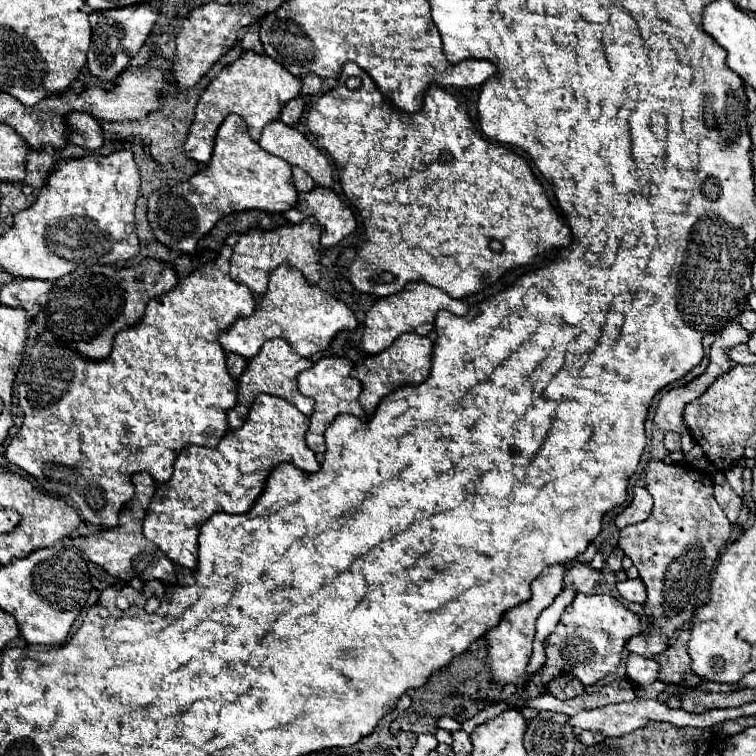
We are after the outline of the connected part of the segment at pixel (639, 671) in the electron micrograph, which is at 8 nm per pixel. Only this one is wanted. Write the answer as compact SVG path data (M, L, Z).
M629 653L629 657L627 657L627 675L631 677L631 681L635 681L641 687L651 685L653 681L657 681L659 663L653 657L641 657L641 655Z

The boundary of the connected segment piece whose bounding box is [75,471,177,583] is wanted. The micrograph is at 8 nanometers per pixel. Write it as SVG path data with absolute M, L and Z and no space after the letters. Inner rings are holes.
M137 473L133 475L133 485L135 485L135 499L127 503L119 515L119 525L113 529L107 529L103 533L95 533L89 537L79 537L75 539L75 545L93 561L95 565L101 565L109 575L121 579L121 581L131 581L135 577L143 581L153 581L159 579L163 583L175 583L175 565L173 561L151 541L143 537L143 517L145 517L145 507L149 507L149 501L155 493L155 479L149 473Z

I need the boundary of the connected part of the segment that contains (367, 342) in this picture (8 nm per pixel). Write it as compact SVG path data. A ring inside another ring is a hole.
M413 281L413 283L407 283L403 287L401 293L395 293L391 297L385 297L385 299L379 299L365 315L365 331L363 331L363 341L361 341L361 347L363 351L375 355L379 351L385 351L387 347L393 345L393 341L403 335L403 333L417 333L417 335L429 335L433 325L435 325L435 317L441 309L447 309L459 317L463 317L467 311L469 311L469 305L465 309L465 301L459 301L459 299L453 299L449 297L445 291L437 289L437 287L431 287L427 283L421 283L421 281Z

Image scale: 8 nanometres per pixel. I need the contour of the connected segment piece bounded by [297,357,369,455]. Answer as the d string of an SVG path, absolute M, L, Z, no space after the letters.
M323 357L321 361L317 361L311 369L303 371L297 377L299 383L299 391L303 395L309 395L315 399L315 409L311 415L311 423L309 423L309 431L307 431L307 445L313 449L313 453L323 455L325 453L325 441L323 441L323 433L325 429L331 425L331 421L341 415L341 413L349 413L359 417L361 421L367 421L367 413L361 409L359 405L359 393L361 393L361 383L357 379L351 377L351 369L353 363L347 357Z

